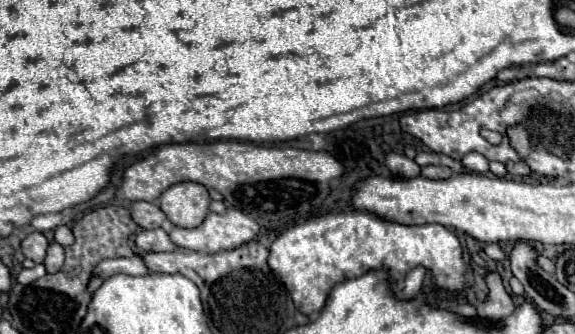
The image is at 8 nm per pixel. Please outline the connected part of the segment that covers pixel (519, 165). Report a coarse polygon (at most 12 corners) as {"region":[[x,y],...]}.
{"region":[[507,161],[505,167],[511,175],[525,177],[531,173],[525,161]]}

